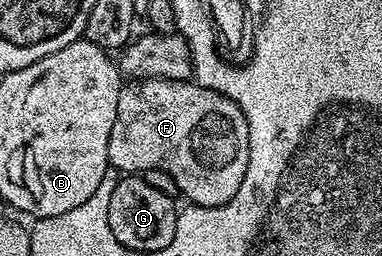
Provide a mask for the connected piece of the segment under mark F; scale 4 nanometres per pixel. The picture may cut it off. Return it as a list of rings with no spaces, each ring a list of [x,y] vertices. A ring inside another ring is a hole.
[[[153,79],[148,81],[136,81],[124,84],[121,95],[117,99],[117,119],[113,119],[113,135],[109,135],[109,165],[110,168],[118,169],[123,175],[142,175],[150,169],[169,171],[173,175],[173,183],[177,183],[180,194],[192,205],[201,207],[217,207],[229,203],[233,195],[237,195],[237,187],[241,187],[241,179],[245,179],[245,171],[249,167],[249,123],[245,123],[245,115],[241,107],[233,99],[221,95],[212,89],[206,89],[189,81],[166,81],[165,79]]]

